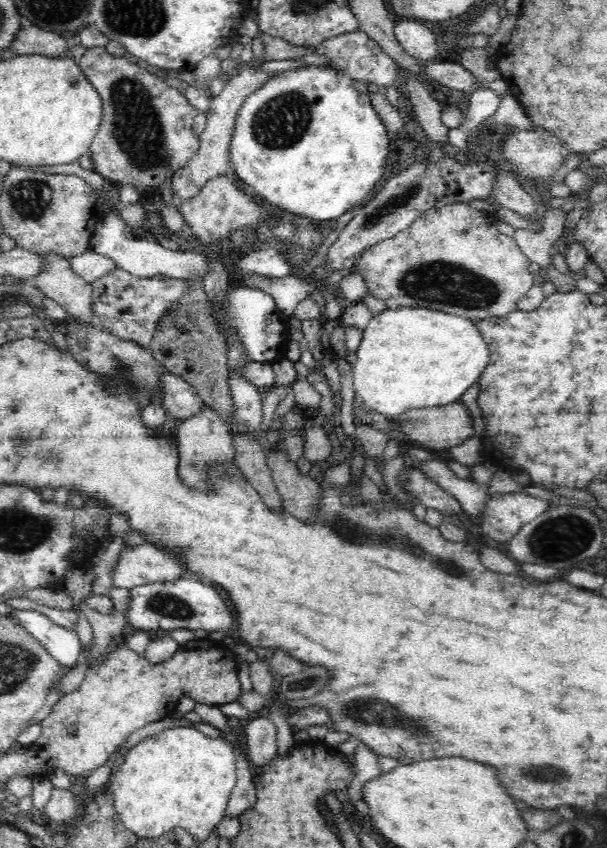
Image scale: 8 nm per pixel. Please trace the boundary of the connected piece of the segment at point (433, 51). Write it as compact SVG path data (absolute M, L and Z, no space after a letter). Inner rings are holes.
M403 18L395 23L395 37L402 48L414 58L430 61L442 52L445 43L440 35L415 19Z

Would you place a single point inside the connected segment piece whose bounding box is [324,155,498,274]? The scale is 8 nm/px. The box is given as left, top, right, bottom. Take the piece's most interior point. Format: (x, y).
(427, 184)

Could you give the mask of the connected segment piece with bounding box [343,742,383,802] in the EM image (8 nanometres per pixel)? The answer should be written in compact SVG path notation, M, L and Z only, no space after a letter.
M360 742L352 764L355 766L354 781L351 783L350 788L346 790L346 794L343 797L348 801L362 802L362 790L364 790L364 786L369 781L375 780L383 774L382 770L378 768L379 756L372 753Z

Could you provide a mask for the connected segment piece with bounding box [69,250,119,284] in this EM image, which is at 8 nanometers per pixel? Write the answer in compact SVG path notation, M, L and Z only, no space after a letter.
M92 250L84 252L74 258L69 258L72 271L78 276L92 284L97 279L110 275L115 269L118 269L118 264Z

